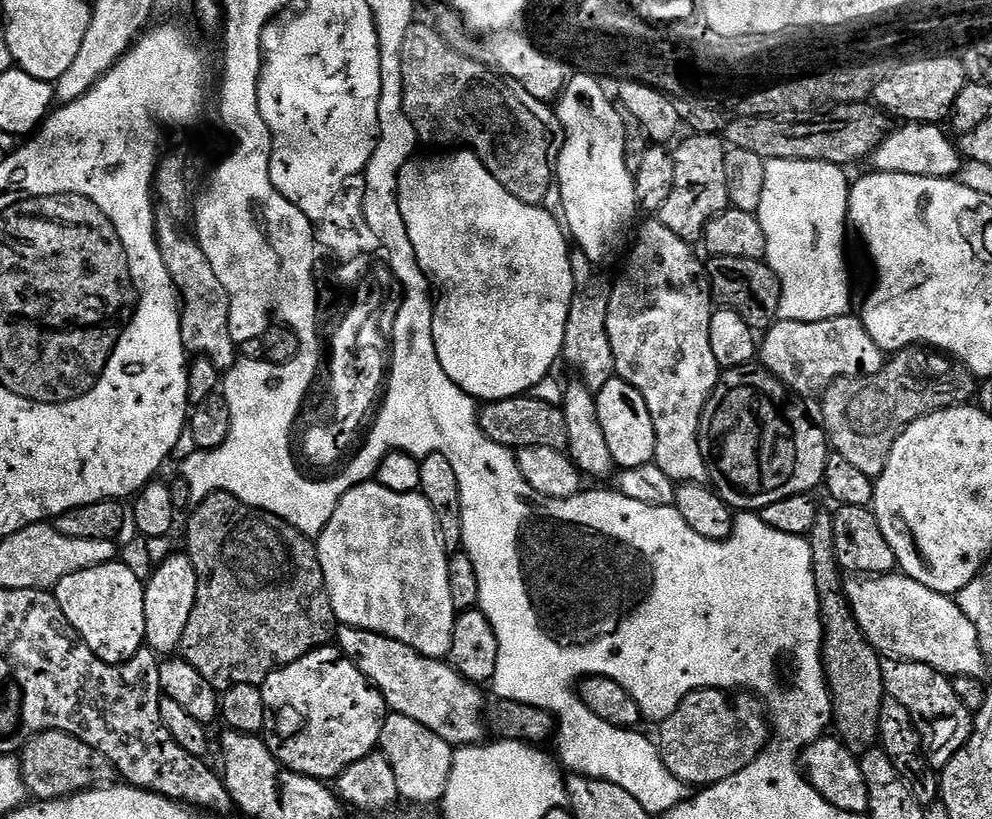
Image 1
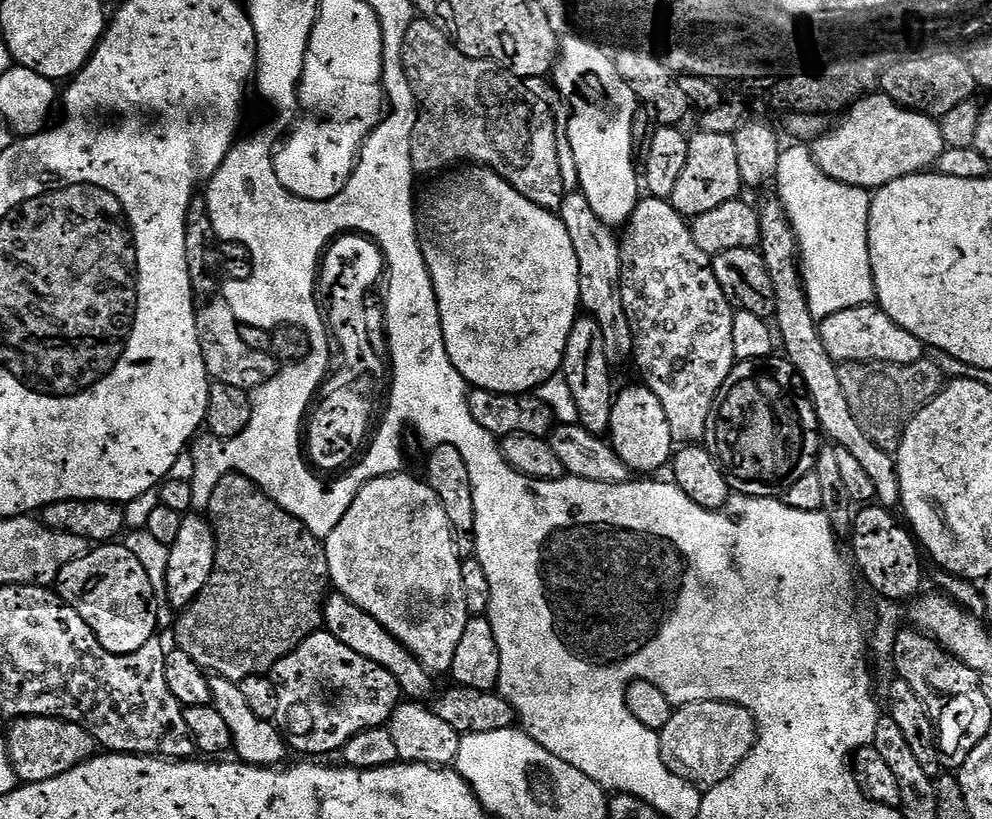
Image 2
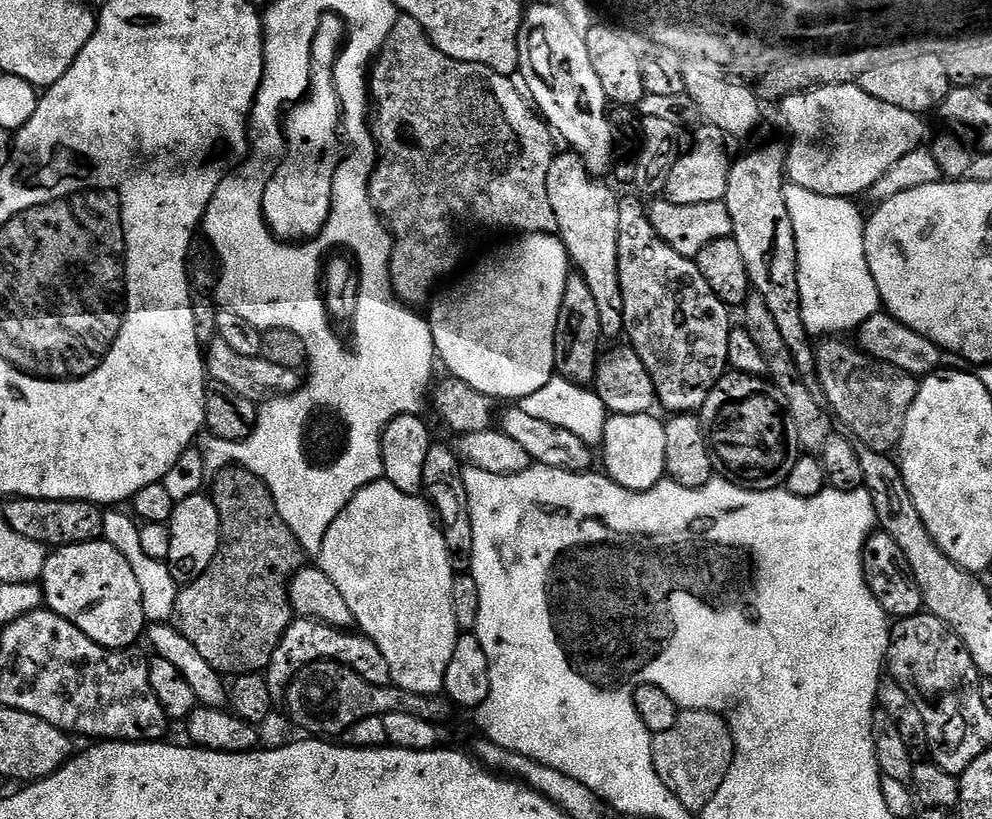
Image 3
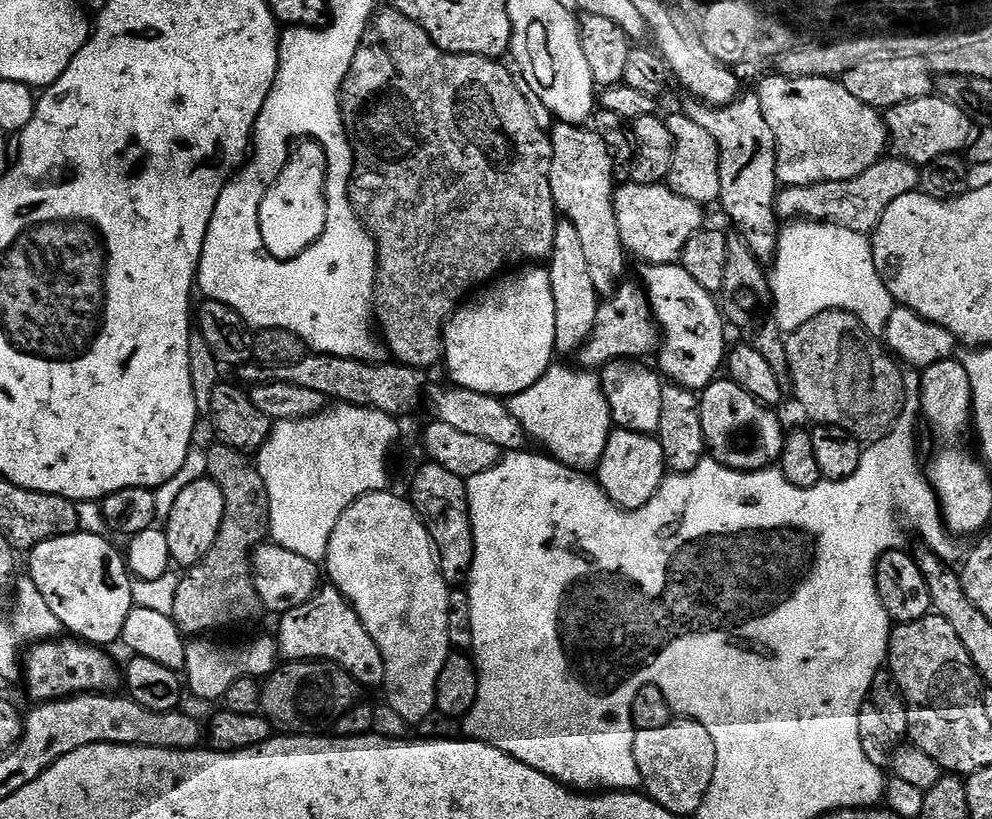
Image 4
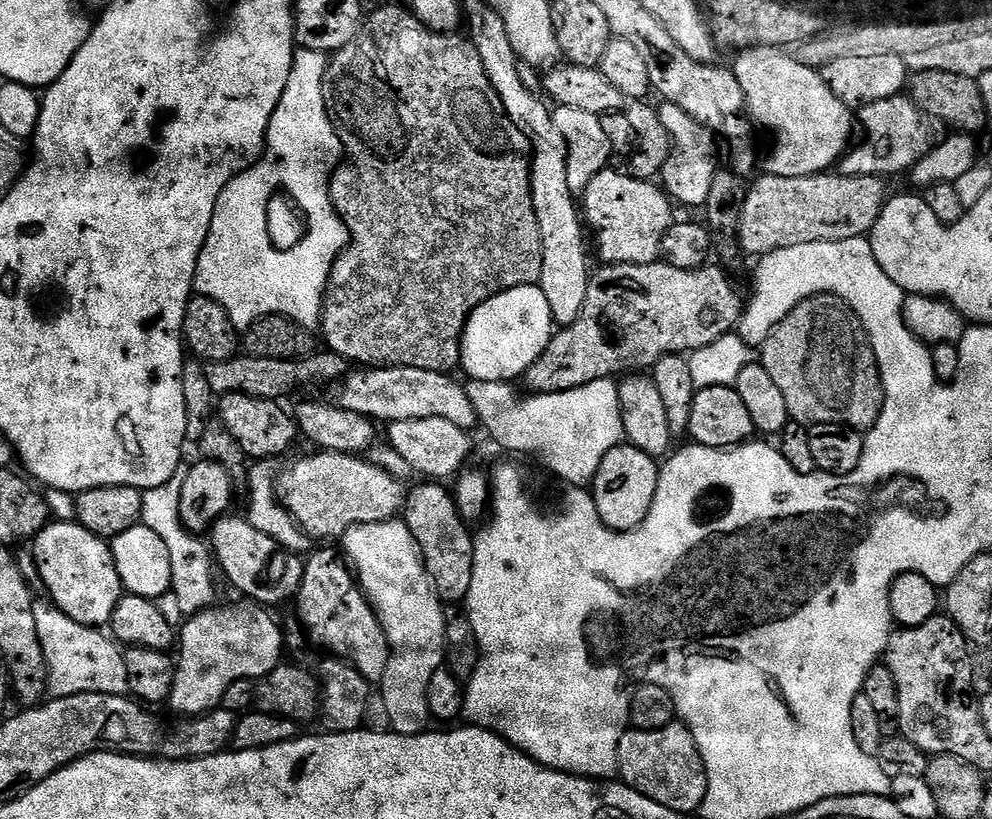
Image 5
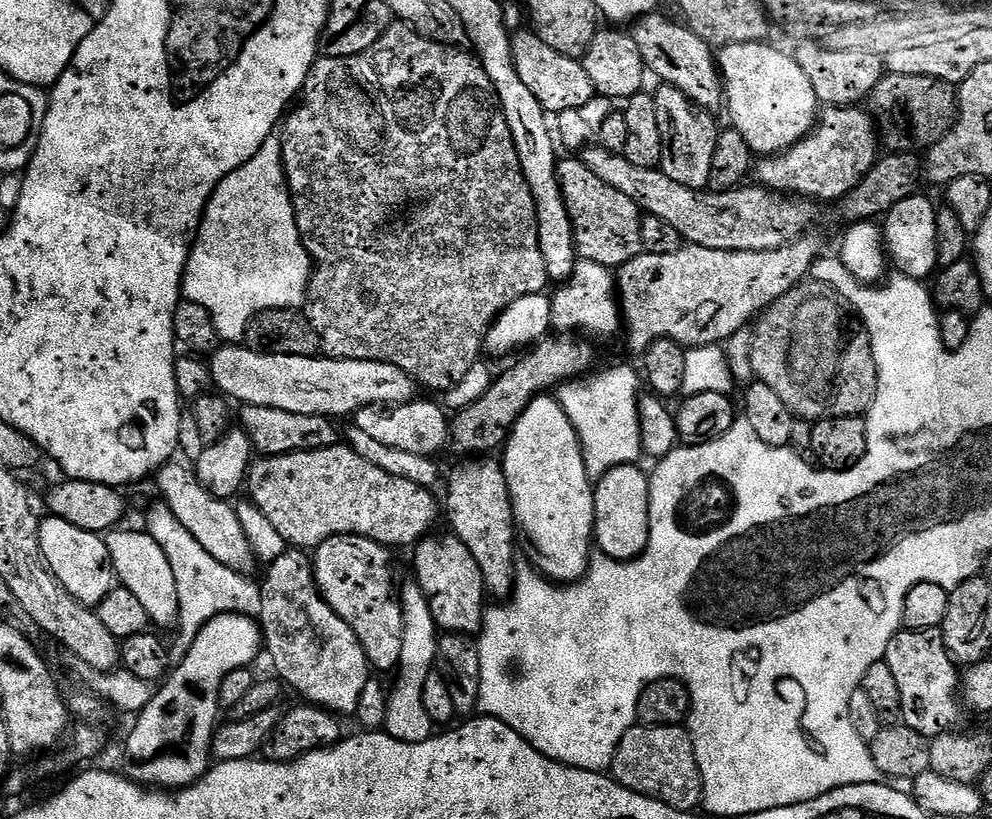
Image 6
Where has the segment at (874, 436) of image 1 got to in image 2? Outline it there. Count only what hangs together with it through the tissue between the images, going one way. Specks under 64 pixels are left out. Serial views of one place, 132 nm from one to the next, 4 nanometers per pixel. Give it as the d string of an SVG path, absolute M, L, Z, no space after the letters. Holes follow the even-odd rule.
M842 364L837 367L836 374L842 386L842 394L850 406L850 414L854 414L854 422L863 424L868 430L872 430L872 427L899 429L907 425L921 408L942 391L940 372L932 364Z

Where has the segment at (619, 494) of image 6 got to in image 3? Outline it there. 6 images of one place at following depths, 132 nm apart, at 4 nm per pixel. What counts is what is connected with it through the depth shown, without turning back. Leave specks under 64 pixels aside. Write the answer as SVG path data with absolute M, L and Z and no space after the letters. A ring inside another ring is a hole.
M647 412L640 414L609 415L604 431L603 471L615 484L632 492L645 492L665 479L666 432L664 420Z

